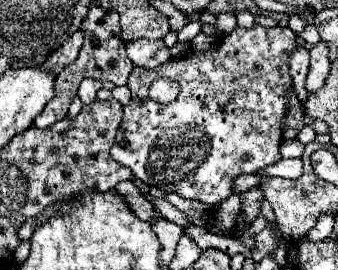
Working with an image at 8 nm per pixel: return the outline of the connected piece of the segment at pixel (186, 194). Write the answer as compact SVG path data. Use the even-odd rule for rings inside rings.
M260 24L252 26L252 28L242 28L242 26L236 26L230 34L224 34L220 40L216 40L214 48L212 50L206 50L206 52L198 52L198 50L192 50L190 54L186 56L180 56L180 58L172 58L168 60L166 64L162 64L160 68L156 68L156 78L158 76L168 76L172 80L176 80L180 84L180 96L164 106L164 104L156 104L154 100L148 98L148 90L146 90L146 68L140 68L140 66L134 66L132 74L130 74L130 80L128 80L128 86L132 90L132 100L130 104L124 106L124 118L122 118L122 124L118 128L118 134L116 134L116 144L112 148L112 158L130 168L132 174L136 178L140 178L142 182L146 182L148 186L158 186L162 188L164 192L176 192L178 196L182 198L192 198L192 200L200 200L204 204L210 204L210 206L216 206L220 202L224 202L230 194L232 194L232 188L234 188L234 180L242 174L258 174L260 170L264 170L266 166L274 164L280 160L280 142L282 142L282 118L286 114L286 100L284 100L284 90L286 90L286 84L292 84L290 80L290 72L288 72L288 54L296 48L296 34L290 30L290 28L282 28L282 26L274 26L274 28L264 28Z

